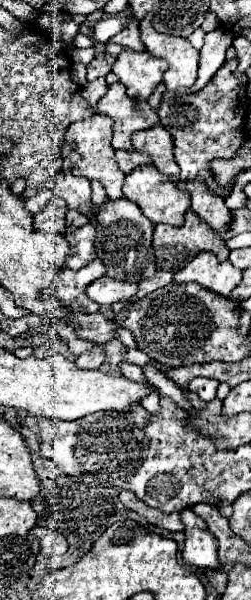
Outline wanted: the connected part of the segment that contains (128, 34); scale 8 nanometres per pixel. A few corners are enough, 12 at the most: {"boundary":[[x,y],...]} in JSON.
{"boundary":[[137,19],[125,25],[119,35],[111,37],[125,49],[145,51],[139,37]]}

